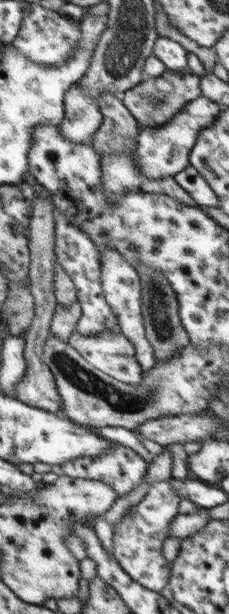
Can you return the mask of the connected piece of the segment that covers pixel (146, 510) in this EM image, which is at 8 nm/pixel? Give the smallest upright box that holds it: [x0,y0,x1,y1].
[113,478,182,592]

